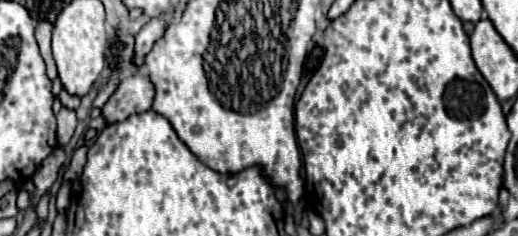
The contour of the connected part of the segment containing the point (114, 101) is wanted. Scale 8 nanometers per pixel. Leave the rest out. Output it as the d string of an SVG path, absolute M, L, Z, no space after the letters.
M134 74L130 78L120 80L114 94L102 106L102 116L108 126L122 122L132 114L150 110L152 98L154 98L154 90L152 90L152 82L148 82L148 76Z

